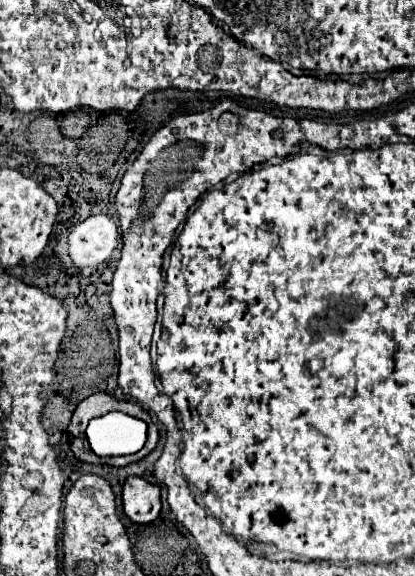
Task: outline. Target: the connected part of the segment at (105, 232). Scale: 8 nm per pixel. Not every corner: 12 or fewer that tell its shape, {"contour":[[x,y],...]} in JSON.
{"contour":[[107,215],[77,223],[68,236],[75,267],[97,267],[117,247]]}

